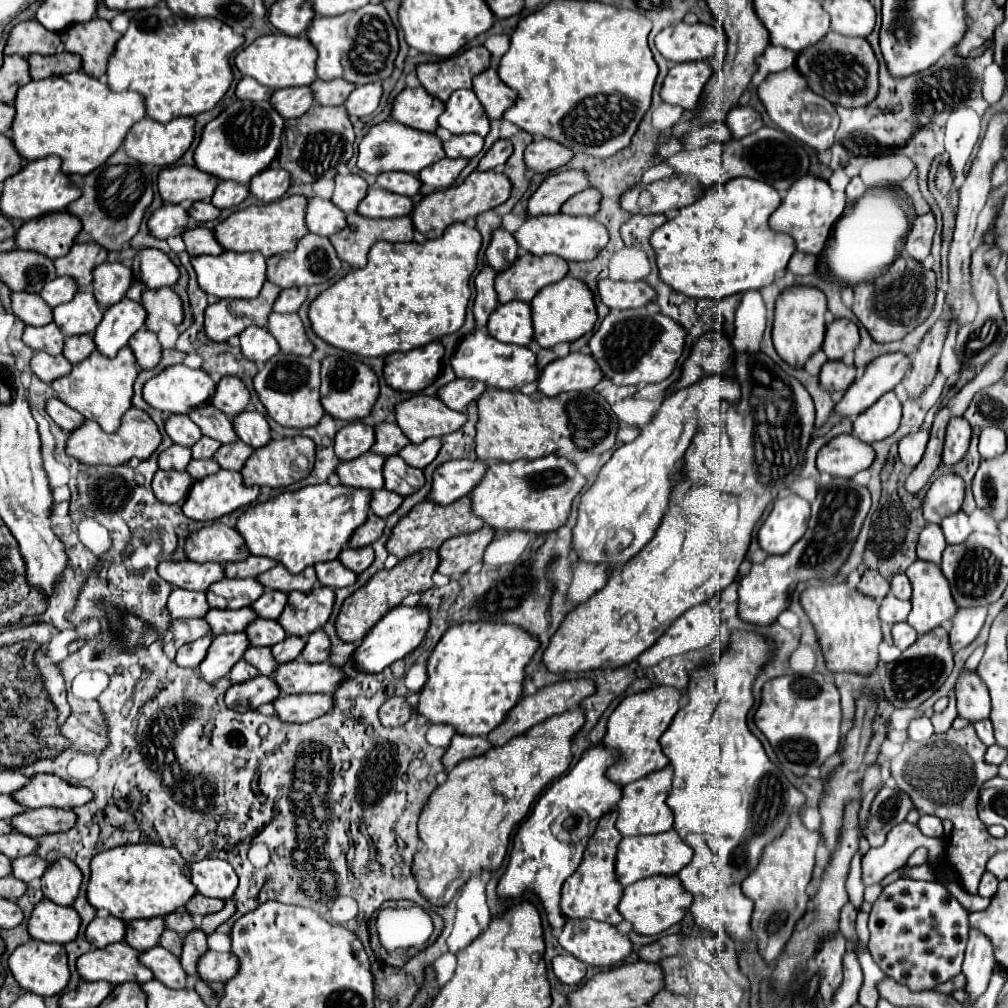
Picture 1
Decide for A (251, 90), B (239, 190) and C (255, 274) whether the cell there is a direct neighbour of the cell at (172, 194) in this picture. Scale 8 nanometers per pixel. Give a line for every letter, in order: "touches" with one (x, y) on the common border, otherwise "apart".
A: apart
B: touches (214, 190)
C: apart

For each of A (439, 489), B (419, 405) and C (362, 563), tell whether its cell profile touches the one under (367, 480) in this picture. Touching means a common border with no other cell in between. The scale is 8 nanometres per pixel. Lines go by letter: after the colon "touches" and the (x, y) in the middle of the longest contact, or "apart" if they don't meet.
A: apart
B: apart
C: apart

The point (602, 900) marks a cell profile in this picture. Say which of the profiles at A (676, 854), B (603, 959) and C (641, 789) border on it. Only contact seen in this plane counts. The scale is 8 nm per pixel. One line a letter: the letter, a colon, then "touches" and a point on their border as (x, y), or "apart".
A: touches (614, 865)
B: touches (594, 919)
C: touches (615, 824)

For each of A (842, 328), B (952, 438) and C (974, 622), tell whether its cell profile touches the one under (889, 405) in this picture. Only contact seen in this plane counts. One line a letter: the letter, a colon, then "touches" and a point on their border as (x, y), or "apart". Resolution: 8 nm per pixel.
A: apart
B: apart
C: apart

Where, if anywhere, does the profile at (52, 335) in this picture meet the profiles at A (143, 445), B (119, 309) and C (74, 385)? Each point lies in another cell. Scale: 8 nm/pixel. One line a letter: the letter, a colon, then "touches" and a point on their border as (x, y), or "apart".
A: apart
B: apart
C: apart

